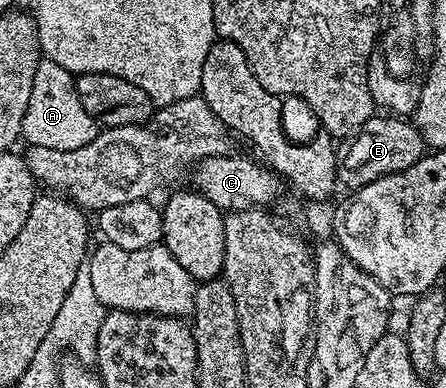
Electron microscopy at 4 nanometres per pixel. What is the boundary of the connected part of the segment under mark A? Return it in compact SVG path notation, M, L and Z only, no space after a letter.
M39 59L32 80L31 97L21 122L21 137L27 145L47 147L48 150L78 150L98 136L99 124L84 110L76 92L73 73L51 59Z

